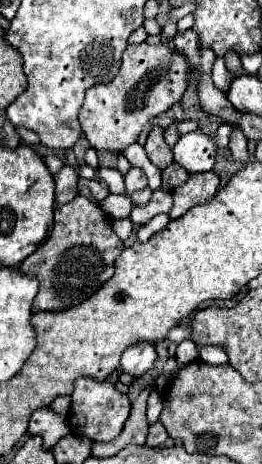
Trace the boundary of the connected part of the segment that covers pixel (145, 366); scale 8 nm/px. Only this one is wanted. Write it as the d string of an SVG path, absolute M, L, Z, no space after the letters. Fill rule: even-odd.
M139 341L137 345L129 345L129 349L125 349L125 353L121 357L121 367L131 377L141 377L143 373L147 373L151 369L155 359L157 359L155 343Z

